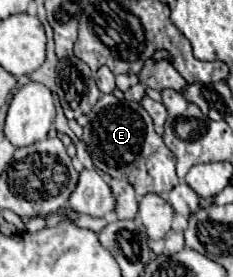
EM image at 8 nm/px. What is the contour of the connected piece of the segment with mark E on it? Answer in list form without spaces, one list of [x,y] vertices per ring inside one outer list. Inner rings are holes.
[[[103,95],[89,113],[89,119],[93,129],[87,151],[97,169],[111,177],[127,179],[135,187],[137,195],[171,191],[179,183],[175,157],[165,147],[161,135],[155,133],[153,121],[141,103],[125,99],[119,101],[115,95]]]

